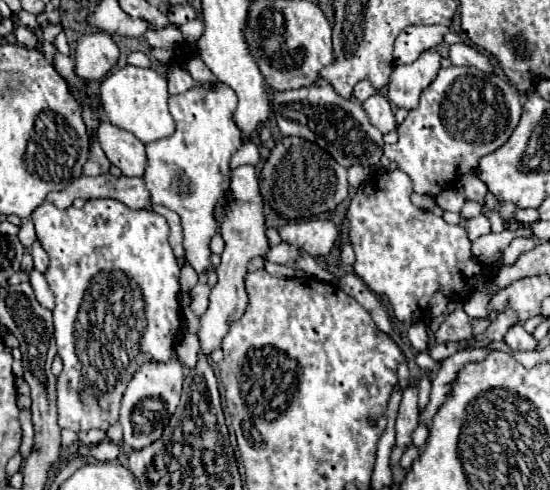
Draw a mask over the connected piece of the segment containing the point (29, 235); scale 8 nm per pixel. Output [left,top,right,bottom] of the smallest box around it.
[19,220,35,248]

